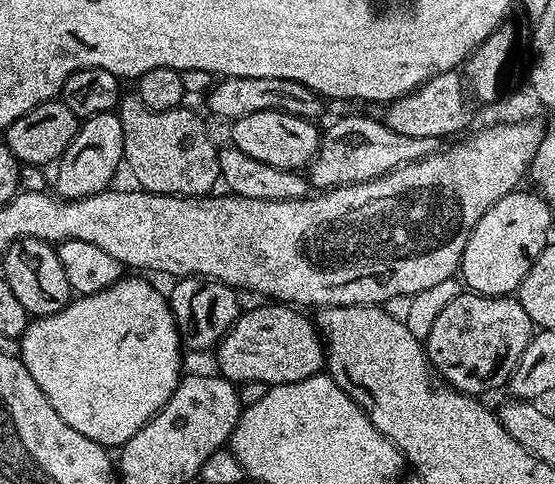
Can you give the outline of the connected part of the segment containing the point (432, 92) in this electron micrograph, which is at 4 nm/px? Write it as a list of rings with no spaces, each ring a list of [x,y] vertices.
[[[453,69],[433,76],[423,86],[390,103],[386,110],[385,121],[389,128],[393,128],[393,132],[442,140],[450,134],[462,135],[462,130],[472,125],[473,102],[462,73],[458,69]]]

